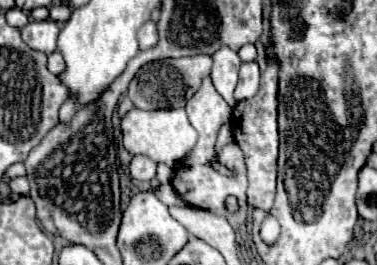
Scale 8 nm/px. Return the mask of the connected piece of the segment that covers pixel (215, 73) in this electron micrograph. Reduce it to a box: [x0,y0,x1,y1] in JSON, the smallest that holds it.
[211,46,241,106]

